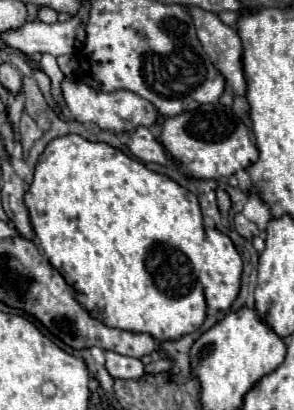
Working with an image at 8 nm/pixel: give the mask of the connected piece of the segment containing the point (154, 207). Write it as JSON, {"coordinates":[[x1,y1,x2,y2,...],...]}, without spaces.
{"coordinates":[[66,134,66,136,60,136,60,138,52,140,46,146,44,154,40,156,40,160,36,164,34,182,32,182,30,190,26,192,26,206,28,206,28,212,30,212,30,222,32,222,32,228,34,228,36,244,42,248,46,260,64,278,68,278,66,282,74,288,78,302,82,302,82,308,86,308,92,314,92,318,98,318,106,326,114,326,114,328,120,328,120,330,126,330,126,332,136,332,136,334,150,334,158,342,178,340,186,334,196,332,202,326,204,316,206,316,206,303,214,310,228,310,234,304,234,300,240,292,243,260,240,258,240,254,236,252,236,248,234,248,234,244,228,236,224,236,222,232,218,232,214,228,206,229,203,224,198,198,192,192,188,192,186,188,172,182,170,178,166,178,162,174,156,174,156,172,150,172,142,162,132,160,124,152,120,152,120,150,112,152,110,144,90,142,90,140,84,140,78,134]]}

